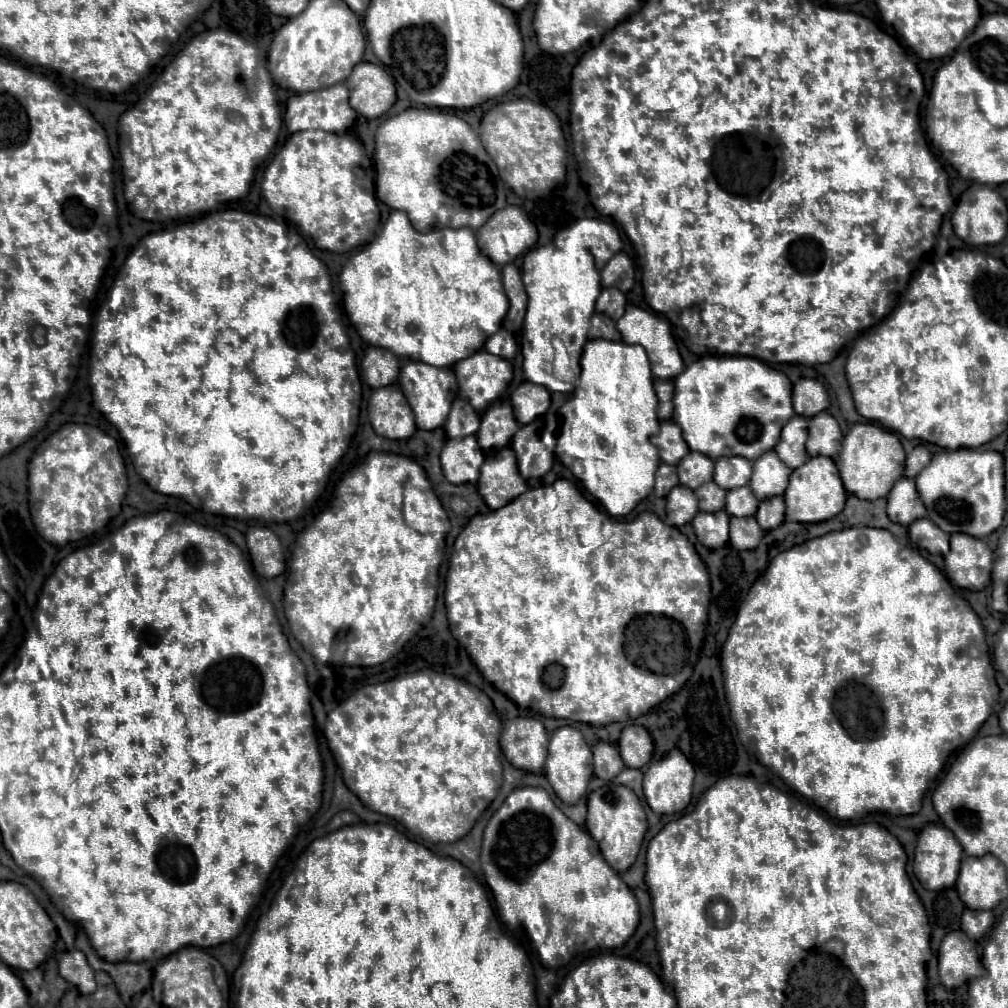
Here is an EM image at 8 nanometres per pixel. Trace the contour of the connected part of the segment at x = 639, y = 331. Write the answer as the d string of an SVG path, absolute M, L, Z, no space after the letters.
M627 305L625 315L617 321L617 329L619 329L625 343L637 343L637 345L645 347L647 357L651 361L651 371L655 377L659 377L659 379L673 377L675 379L683 371L683 361L681 361L681 355L677 351L677 343L675 343L673 333L671 333L671 323L667 323L667 319L663 319L655 313L649 313L641 307Z

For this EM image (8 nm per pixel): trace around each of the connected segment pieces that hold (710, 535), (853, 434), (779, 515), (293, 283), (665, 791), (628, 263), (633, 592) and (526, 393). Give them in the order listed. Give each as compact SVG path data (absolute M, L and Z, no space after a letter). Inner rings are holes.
M699 511L693 519L693 529L699 543L703 543L709 549L719 549L729 541L729 515L727 511Z
M855 423L843 439L843 447L837 459L837 467L845 485L845 491L857 495L859 499L879 499L887 497L893 483L903 477L905 451L895 433L875 425L875 423Z
M777 495L777 497L761 501L755 519L765 531L779 527L783 523L783 519L785 519L785 515L783 515L783 497Z
M225 209L209 213L203 219L181 223L173 231L151 233L143 237L139 247L125 259L101 309L95 315L89 381L93 407L117 427L133 459L135 471L153 491L180 497L189 504L192 504L192 497L196 497L193 507L208 514L283 523L308 512L315 499L323 493L329 471L349 447L352 432L356 430L361 401L361 379L354 363L355 356L333 305L327 267L323 267L321 260L307 249L305 239L295 231L295 227L271 217ZM321 289L323 303L319 303L317 297Z
M673 747L661 761L651 763L643 775L647 805L657 815L673 815L683 811L691 801L693 779L693 765L677 747Z
M617 253L611 261L601 269L601 285L603 287L619 287L623 293L633 287L635 267L627 253Z
M557 479L551 485L529 489L505 507L491 511L487 515L473 515L471 531L461 531L455 539L445 585L445 605L451 633L467 649L473 663L489 683L493 683L519 707L533 709L545 717L571 719L595 727L609 725L615 721L637 719L683 687L683 683L691 677L691 669L699 655L703 639L701 625L705 625L707 621L709 599L711 587L707 567L703 565L695 547L678 528L663 523L655 513L649 511L639 513L633 521L612 518L597 509L587 497L583 497L583 493L569 479Z
M525 381L511 393L511 403L519 425L526 425L549 409L551 393L545 387Z

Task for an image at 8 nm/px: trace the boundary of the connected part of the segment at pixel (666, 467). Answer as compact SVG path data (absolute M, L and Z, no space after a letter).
M661 463L657 469L657 477L655 477L655 495L665 497L667 491L671 491L671 487L675 487L677 483L679 479L675 475L675 465Z

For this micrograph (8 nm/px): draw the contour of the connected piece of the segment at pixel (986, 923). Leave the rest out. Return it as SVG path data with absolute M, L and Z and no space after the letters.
M965 909L961 917L961 929L967 933L969 939L981 939L987 929L993 925L993 913L991 911L971 911Z

